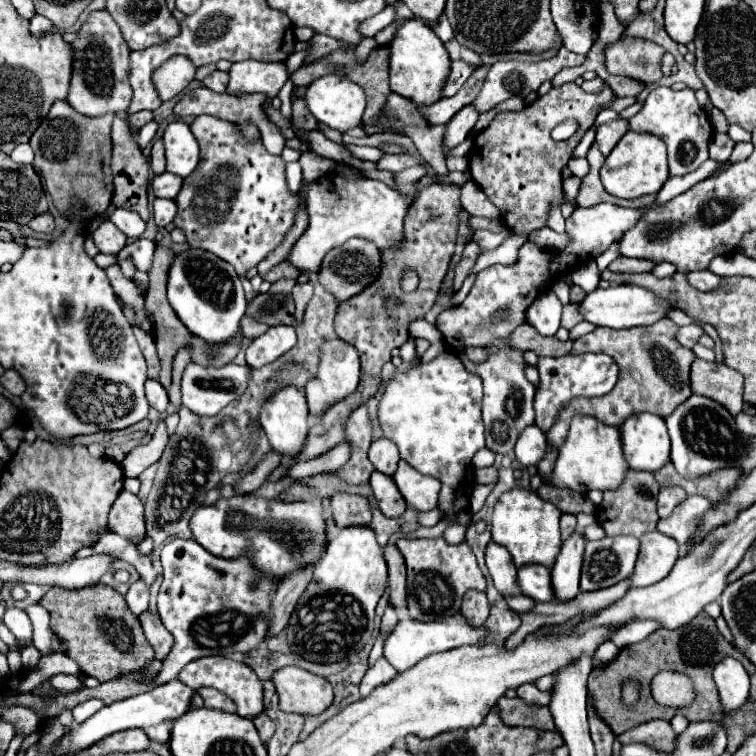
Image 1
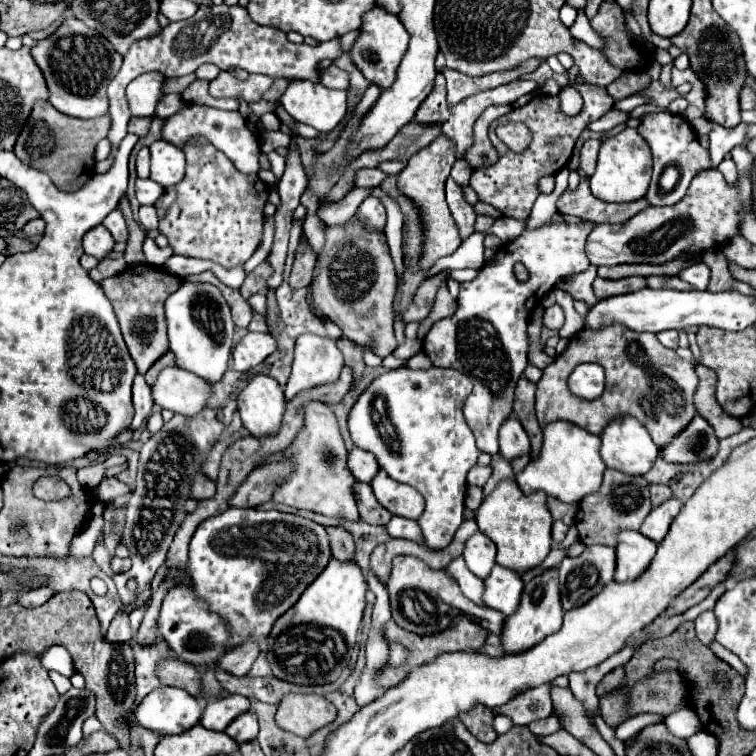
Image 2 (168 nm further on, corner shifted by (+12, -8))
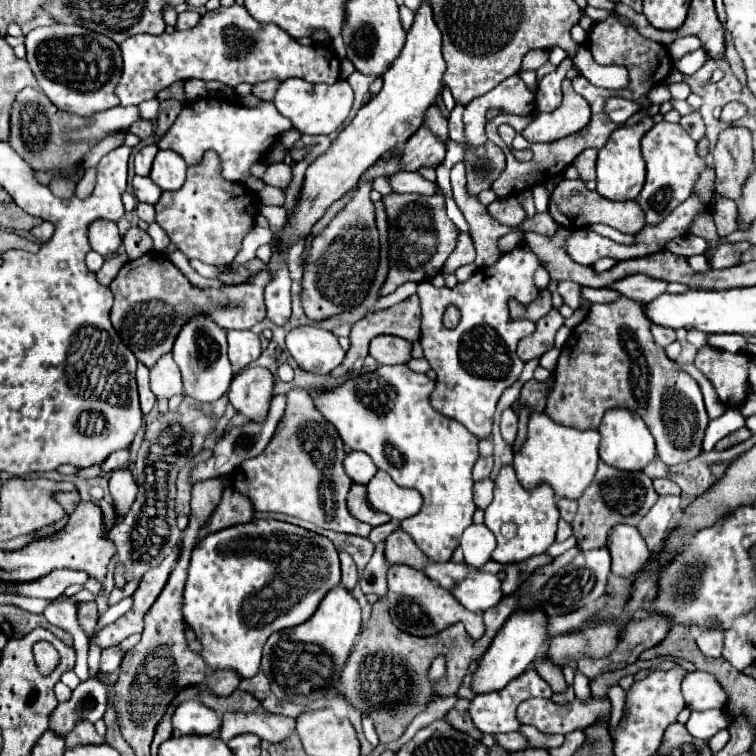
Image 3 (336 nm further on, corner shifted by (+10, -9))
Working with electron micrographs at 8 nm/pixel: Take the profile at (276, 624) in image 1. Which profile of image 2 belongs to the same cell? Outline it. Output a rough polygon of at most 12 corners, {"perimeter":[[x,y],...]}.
{"perimeter":[[254,640],[228,650],[218,664],[244,676],[260,654]]}

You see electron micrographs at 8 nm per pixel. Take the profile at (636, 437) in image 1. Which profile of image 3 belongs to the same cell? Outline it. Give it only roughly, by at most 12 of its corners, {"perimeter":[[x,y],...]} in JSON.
{"perimeter":[[610,409],[600,427],[600,459],[640,471],[654,457],[644,421]]}

